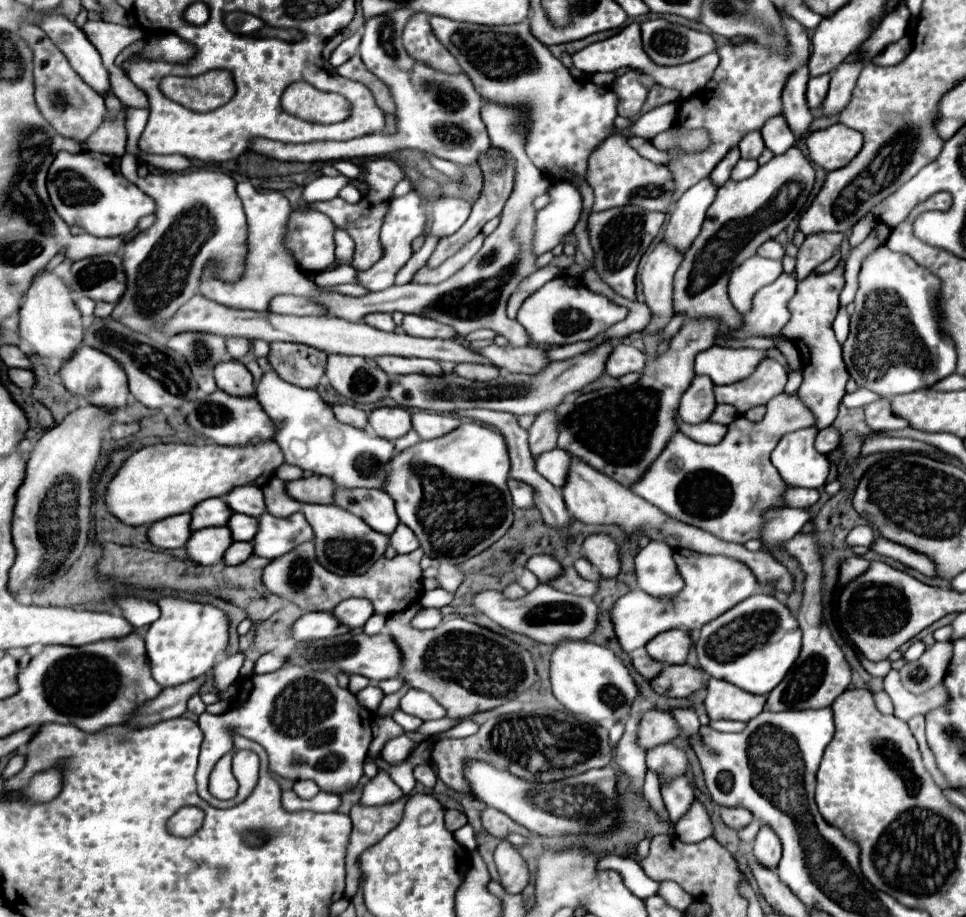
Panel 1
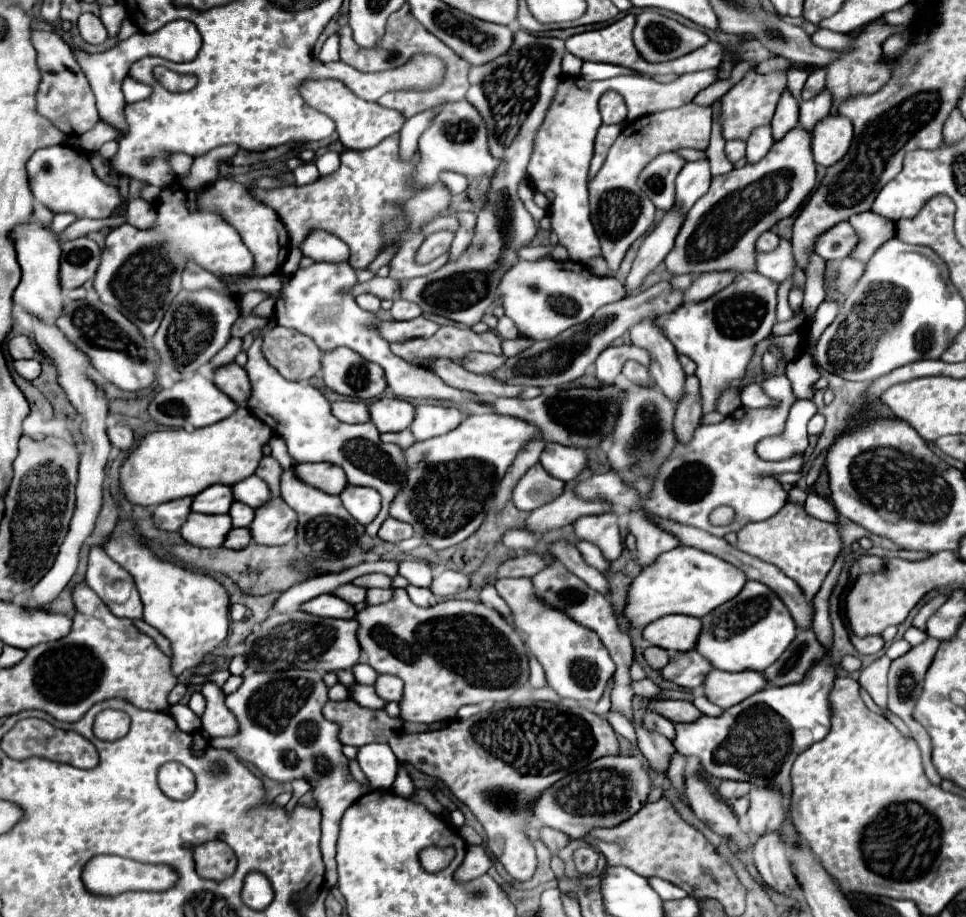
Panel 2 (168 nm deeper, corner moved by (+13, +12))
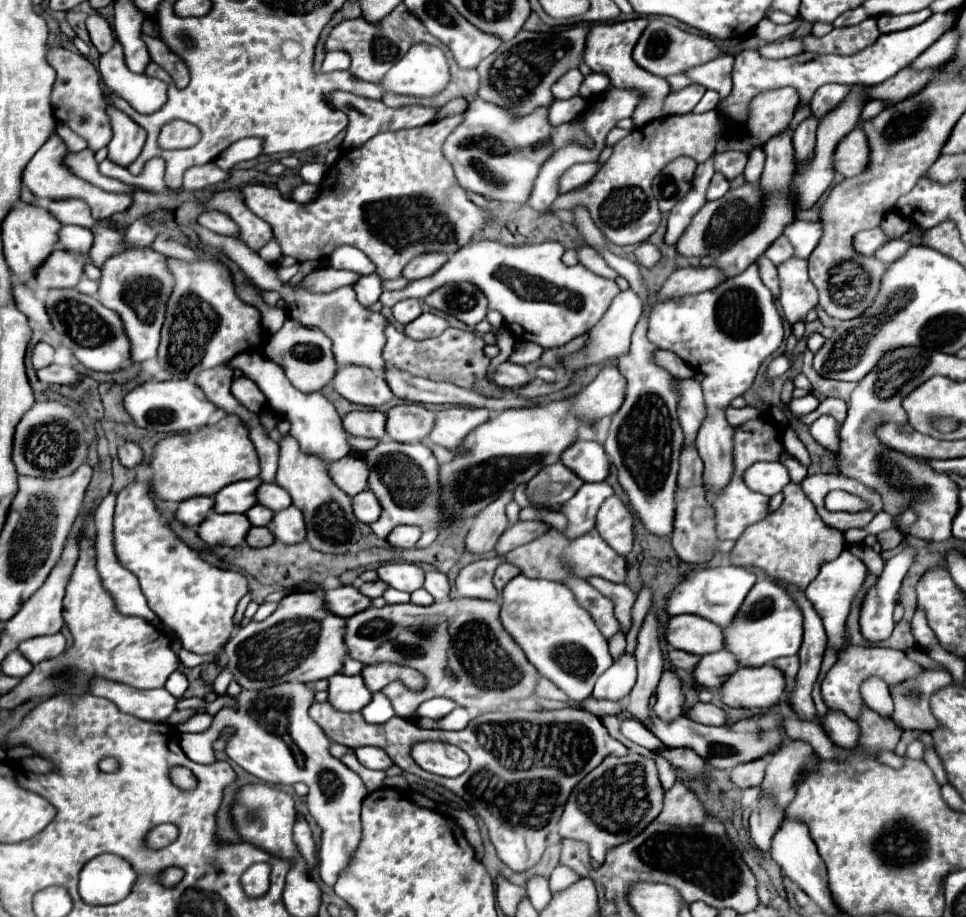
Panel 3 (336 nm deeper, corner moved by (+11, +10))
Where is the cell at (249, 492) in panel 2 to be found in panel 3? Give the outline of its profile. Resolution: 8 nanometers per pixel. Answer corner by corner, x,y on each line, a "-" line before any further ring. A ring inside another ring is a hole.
263,484
261,490
257,490
257,500
263,506
271,508
273,512
279,512
291,506
291,496
287,494
287,490
283,490
277,484

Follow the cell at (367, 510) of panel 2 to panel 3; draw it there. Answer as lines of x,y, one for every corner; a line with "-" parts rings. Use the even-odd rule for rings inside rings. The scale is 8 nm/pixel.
363,490
361,494
353,496
353,512
361,522
371,524
379,518
381,506
379,506
379,502
371,490

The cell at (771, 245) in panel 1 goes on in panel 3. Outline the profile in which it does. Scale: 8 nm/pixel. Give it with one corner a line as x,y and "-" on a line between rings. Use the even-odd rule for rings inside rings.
781,236
781,238
777,238
777,242
773,242
773,246
769,246
769,250
765,252
765,256
773,264
779,266
779,264
787,262
789,258
793,258
793,246
791,246
791,242
785,236

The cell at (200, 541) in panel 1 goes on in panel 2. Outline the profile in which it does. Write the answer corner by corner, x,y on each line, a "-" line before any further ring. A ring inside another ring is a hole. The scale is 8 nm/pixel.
195,514
187,516
187,522
181,526
181,536
185,542
199,546
199,548
217,548
223,544
227,532
233,528
231,518
223,516
209,516
209,514

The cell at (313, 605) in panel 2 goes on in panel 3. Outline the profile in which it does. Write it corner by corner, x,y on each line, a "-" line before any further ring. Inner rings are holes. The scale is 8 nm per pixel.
339,586
335,590
327,590
325,602
329,610
343,618
349,618
371,606
371,600
365,594
361,594
355,586

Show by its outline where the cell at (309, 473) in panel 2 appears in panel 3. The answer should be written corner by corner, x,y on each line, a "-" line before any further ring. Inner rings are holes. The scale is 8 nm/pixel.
351,452
331,464
331,478
349,496
355,496
367,488
369,466
361,454

